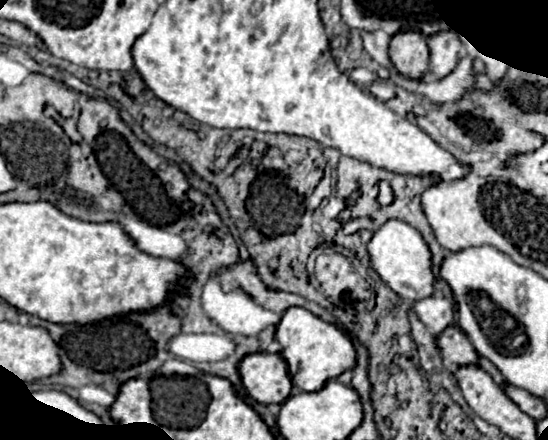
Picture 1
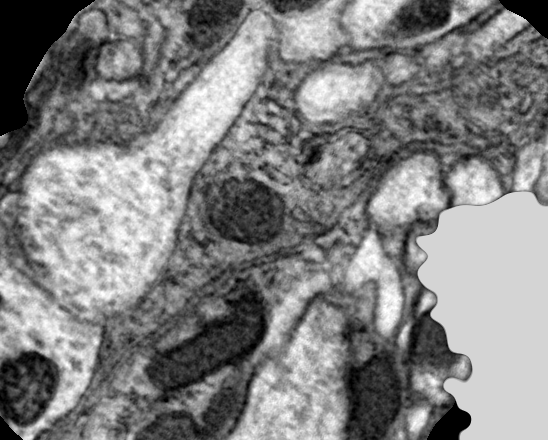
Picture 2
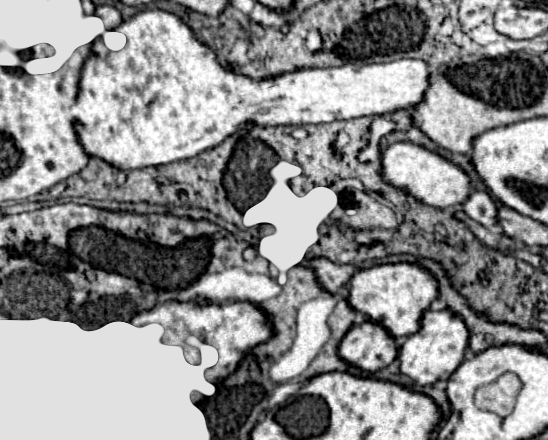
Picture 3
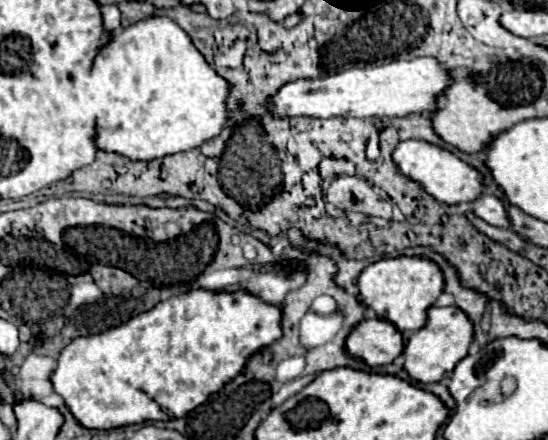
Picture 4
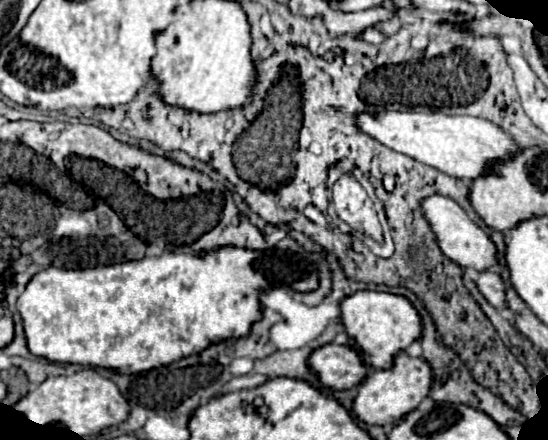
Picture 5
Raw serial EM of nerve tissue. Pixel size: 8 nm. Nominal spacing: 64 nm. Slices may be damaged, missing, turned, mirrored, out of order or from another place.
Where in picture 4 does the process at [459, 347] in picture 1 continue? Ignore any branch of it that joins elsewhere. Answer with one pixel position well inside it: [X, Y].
[542, 234]

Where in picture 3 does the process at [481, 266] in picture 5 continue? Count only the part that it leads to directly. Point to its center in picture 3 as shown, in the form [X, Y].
[433, 180]

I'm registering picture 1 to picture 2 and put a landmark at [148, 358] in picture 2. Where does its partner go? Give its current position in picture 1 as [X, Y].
[116, 120]

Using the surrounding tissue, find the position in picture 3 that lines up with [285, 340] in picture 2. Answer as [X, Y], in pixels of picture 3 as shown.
[194, 310]

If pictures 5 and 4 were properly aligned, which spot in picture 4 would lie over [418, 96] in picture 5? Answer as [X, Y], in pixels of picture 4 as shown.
[368, 55]

